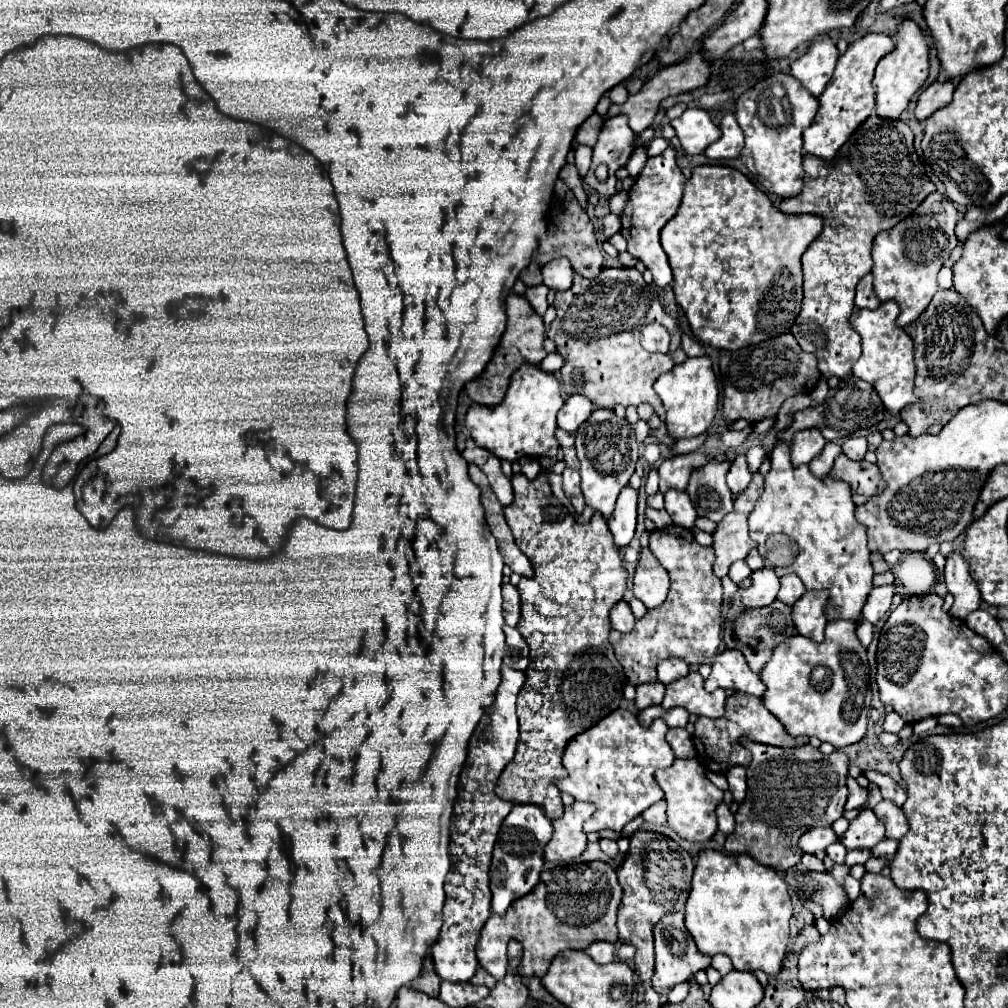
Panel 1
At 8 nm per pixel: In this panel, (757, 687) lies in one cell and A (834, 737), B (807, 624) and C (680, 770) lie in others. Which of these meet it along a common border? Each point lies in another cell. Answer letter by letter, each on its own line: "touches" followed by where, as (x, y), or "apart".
A: touches (763, 683)
B: apart
C: apart

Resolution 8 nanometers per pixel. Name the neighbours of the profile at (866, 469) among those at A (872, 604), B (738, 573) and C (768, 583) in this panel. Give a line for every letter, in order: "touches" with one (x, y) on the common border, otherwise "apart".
A: apart
B: apart
C: apart

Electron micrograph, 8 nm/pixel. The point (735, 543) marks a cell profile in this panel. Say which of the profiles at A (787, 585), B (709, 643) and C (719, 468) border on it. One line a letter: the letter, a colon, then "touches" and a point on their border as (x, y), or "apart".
A: apart
B: touches (713, 564)
C: touches (728, 511)

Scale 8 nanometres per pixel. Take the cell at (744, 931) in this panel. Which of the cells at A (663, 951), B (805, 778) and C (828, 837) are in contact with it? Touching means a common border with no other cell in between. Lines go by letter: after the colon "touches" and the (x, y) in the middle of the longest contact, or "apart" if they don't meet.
A: touches (692, 937)
B: touches (752, 857)
C: apart

